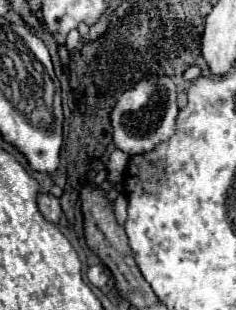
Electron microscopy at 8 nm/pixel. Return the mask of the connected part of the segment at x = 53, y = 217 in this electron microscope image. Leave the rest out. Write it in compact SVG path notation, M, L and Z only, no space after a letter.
M38 194L38 208L42 212L42 216L50 222L58 222L60 216L62 216L62 210L60 210L60 200L54 198L52 194Z

